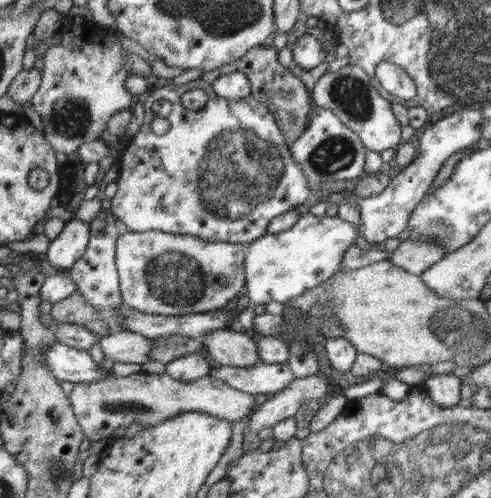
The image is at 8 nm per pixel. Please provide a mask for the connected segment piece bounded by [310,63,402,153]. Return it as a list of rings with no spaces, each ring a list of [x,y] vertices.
[[[348,64],[337,71],[326,73],[316,82],[311,92],[315,106],[331,110],[352,132],[355,132],[368,151],[381,153],[402,144],[401,125],[392,113],[391,103],[384,99],[370,83],[370,78],[358,66]]]

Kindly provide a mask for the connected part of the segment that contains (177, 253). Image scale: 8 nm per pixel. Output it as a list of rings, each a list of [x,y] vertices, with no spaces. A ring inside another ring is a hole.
[[[127,231],[118,237],[115,263],[124,304],[143,313],[178,316],[218,311],[245,287],[242,243],[205,241],[160,231]],[[218,278],[226,278],[226,284],[219,286]]]

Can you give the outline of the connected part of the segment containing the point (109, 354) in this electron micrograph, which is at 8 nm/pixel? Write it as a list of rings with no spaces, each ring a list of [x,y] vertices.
[[[110,332],[100,338],[100,348],[106,358],[126,364],[144,364],[151,358],[153,340],[134,332]]]

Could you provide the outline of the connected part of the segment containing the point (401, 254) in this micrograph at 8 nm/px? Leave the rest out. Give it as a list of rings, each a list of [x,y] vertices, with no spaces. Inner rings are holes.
[[[405,239],[391,253],[391,261],[403,271],[421,276],[430,265],[436,264],[445,254],[445,248],[432,241]]]

